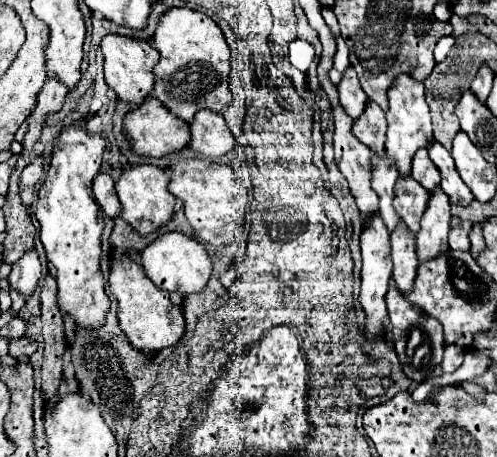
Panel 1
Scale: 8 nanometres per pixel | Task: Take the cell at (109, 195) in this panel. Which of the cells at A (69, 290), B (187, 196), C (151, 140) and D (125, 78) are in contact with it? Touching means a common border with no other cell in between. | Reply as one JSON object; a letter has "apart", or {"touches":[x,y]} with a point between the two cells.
{"A":{"touches":[94,196]},"B":"apart","C":"apart","D":"apart"}

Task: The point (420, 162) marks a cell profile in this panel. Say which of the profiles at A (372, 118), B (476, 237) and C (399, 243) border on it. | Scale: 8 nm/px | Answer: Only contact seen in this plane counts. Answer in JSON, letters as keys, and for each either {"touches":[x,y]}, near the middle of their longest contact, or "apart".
{"A":"apart","B":"apart","C":"apart"}

